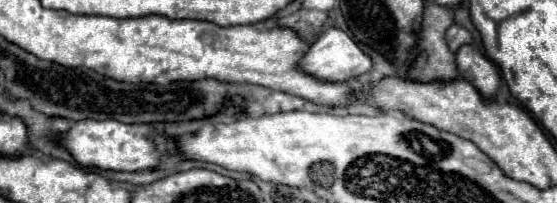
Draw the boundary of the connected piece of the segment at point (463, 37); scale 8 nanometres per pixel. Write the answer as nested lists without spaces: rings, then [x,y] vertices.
[[[453,24],[453,26],[447,30],[447,44],[449,44],[451,52],[457,52],[463,44],[471,44],[471,42],[473,42],[473,38],[471,38],[471,34],[469,34],[465,28]]]

